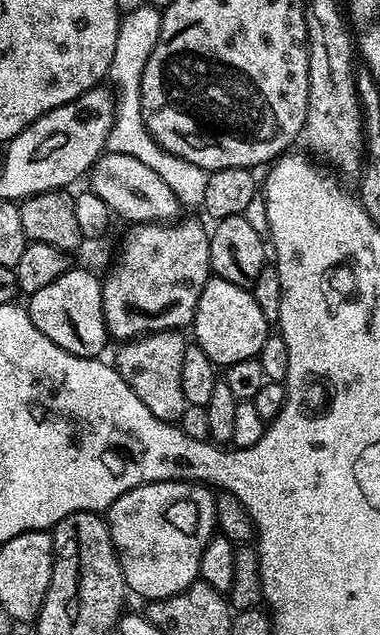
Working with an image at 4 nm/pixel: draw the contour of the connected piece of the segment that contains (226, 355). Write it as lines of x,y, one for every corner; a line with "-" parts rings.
210,278
196,303
196,316
190,325
196,331
195,343
211,358
217,366
227,366
234,362
257,359
263,343
270,335
270,321
258,310
248,288
234,286
219,278

